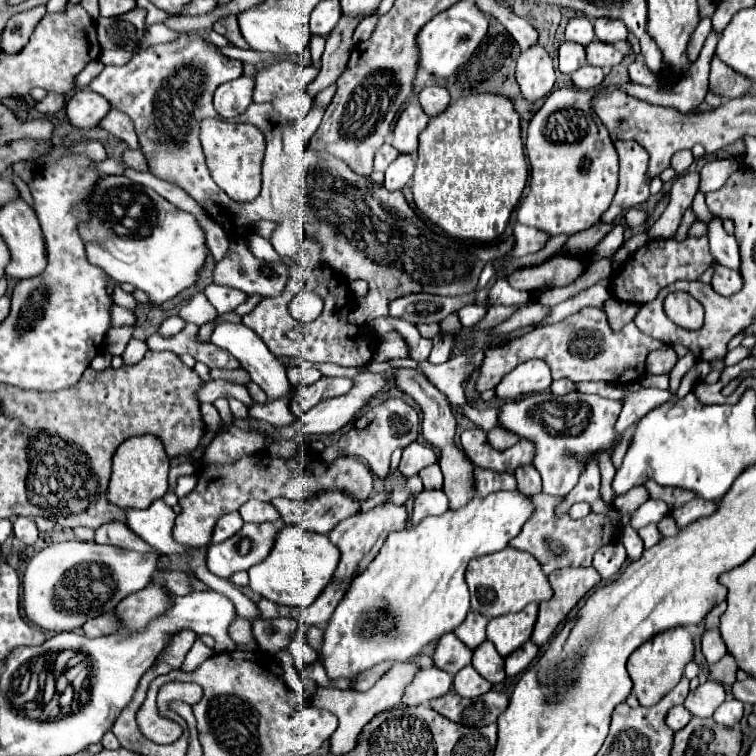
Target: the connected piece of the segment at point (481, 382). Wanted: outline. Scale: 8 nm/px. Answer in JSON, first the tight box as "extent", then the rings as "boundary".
{"extent":[476,307,662,393],"boundary":[[[584,307],[560,323],[536,327],[526,335],[498,347],[486,347],[476,379],[476,391],[482,393],[486,389],[494,389],[506,373],[530,359],[546,361],[552,371],[552,381],[612,381],[618,385],[628,385],[644,375],[646,355],[654,349],[660,349],[662,345],[662,341],[642,335],[634,323],[628,323],[618,333],[612,333],[600,307]]]}

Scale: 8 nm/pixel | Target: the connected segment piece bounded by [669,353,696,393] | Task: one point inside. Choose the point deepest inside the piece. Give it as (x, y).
(685, 363)

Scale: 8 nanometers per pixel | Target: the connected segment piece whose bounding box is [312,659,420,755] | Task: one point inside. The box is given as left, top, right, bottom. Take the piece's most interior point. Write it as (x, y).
(353, 709)

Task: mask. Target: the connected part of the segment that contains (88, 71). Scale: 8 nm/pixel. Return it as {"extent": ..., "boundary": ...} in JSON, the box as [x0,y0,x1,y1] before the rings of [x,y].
{"extent":[74,61,104,89],"boundary":[[[92,61],[92,63],[88,63],[88,65],[80,71],[78,79],[74,81],[74,89],[86,89],[86,87],[92,83],[92,79],[94,79],[102,69],[104,69],[102,61]]]}

